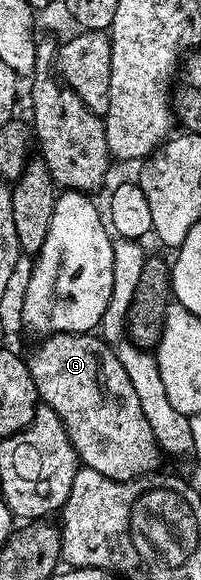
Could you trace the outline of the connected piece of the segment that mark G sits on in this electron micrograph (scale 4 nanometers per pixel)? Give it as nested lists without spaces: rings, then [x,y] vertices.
[[[93,333],[51,334],[44,336],[40,342],[41,344],[27,355],[37,398],[42,404],[53,409],[61,419],[71,445],[77,450],[80,462],[95,469],[95,473],[103,473],[103,477],[119,481],[154,474],[160,468],[157,466],[160,465],[161,459],[163,460],[163,452],[155,441],[155,433],[151,433],[147,417],[143,417],[143,409],[139,409],[139,397],[131,386],[131,377],[127,377],[127,369],[123,369],[116,350]]]

